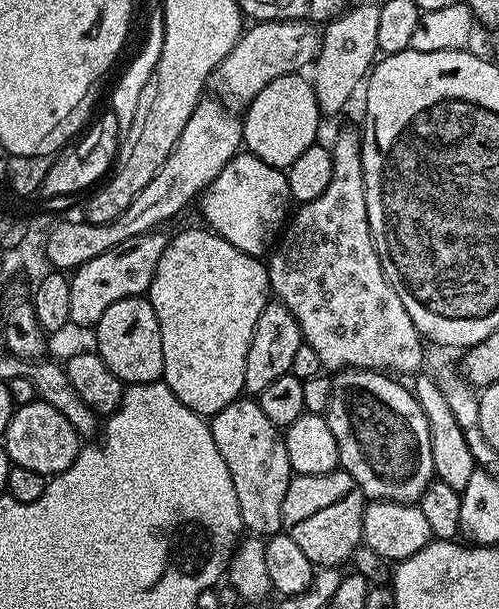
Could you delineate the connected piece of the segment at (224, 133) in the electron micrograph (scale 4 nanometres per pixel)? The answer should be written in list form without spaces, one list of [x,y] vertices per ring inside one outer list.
[[[218,97],[200,98],[197,108],[193,108],[193,116],[189,116],[189,124],[185,124],[185,132],[181,132],[165,164],[121,216],[105,225],[86,220],[63,220],[59,226],[50,229],[45,247],[50,265],[59,270],[74,270],[94,256],[107,252],[109,248],[158,229],[159,224],[175,217],[194,197],[196,199],[206,190],[208,184],[225,168],[225,164],[229,164],[240,153],[242,146],[242,117]]]

